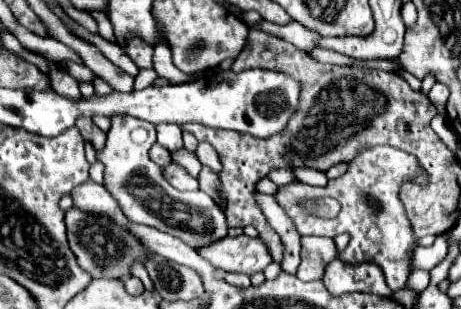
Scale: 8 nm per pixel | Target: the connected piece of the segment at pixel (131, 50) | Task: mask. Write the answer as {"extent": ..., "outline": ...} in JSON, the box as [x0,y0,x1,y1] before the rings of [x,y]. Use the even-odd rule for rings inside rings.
{"extent":[128,36,152,68],"outline":[[[138,36],[128,38],[128,56],[140,68],[152,68],[152,46]]]}

